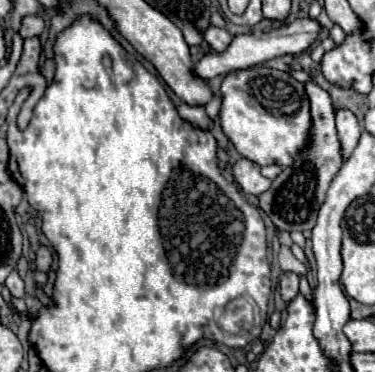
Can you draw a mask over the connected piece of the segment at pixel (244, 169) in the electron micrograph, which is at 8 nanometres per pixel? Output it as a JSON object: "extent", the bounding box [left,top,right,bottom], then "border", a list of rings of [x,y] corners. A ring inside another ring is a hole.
{"extent":[234,158,272,196],"border":[[[242,158],[234,164],[234,178],[240,184],[240,188],[252,196],[264,194],[264,190],[268,190],[272,184],[272,180],[268,180],[260,174],[260,166],[246,158]]]}

